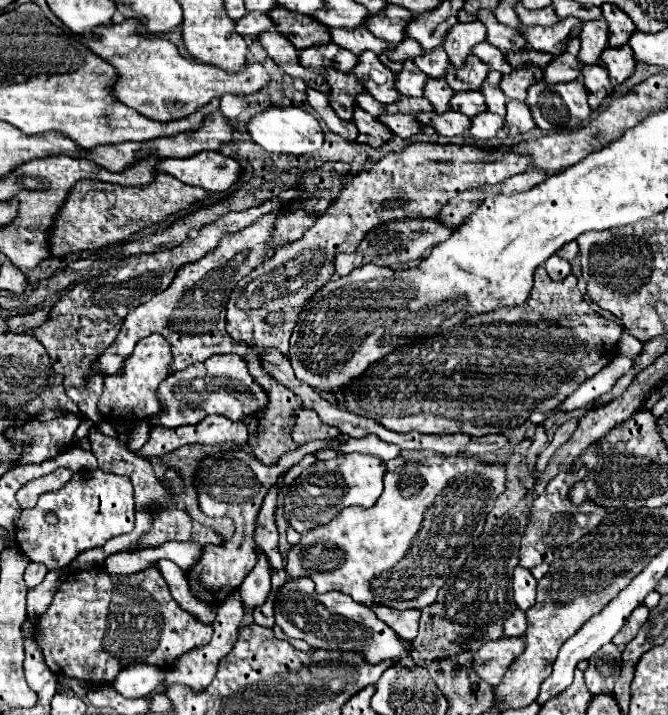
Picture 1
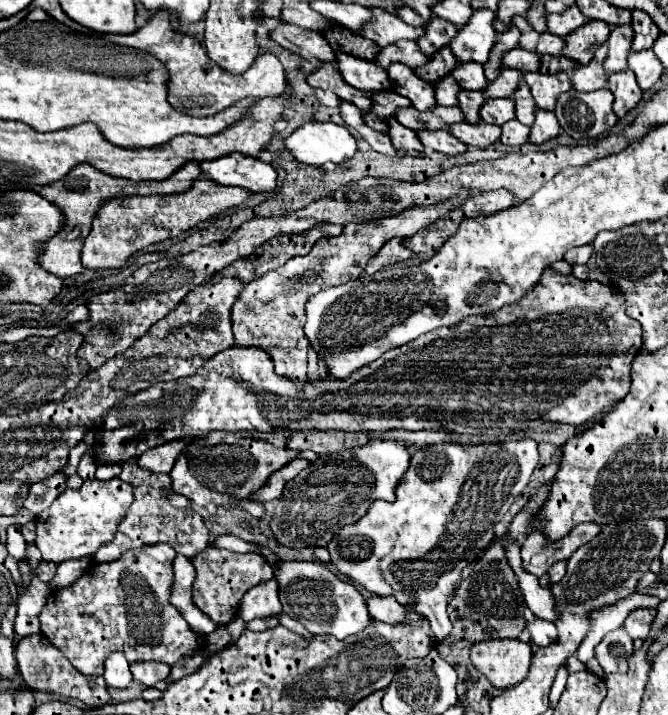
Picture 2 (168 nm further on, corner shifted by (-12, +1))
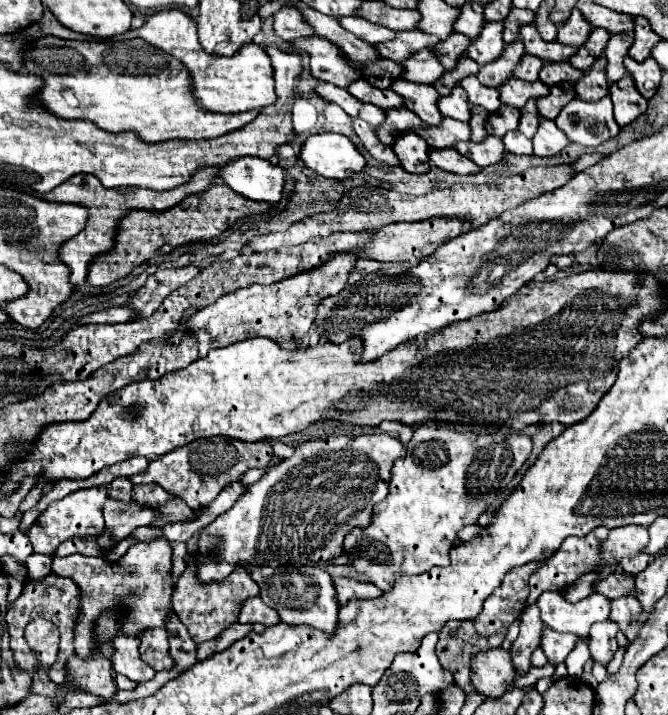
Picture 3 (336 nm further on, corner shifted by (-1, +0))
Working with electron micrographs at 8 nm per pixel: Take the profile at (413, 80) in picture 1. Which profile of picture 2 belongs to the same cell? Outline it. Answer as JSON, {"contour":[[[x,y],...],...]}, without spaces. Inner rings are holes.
{"contour":[[[450,75],[442,77],[438,83],[434,83],[436,87],[436,103],[438,105],[456,105],[456,93],[460,91],[460,85],[456,83],[456,79],[452,79]]]}

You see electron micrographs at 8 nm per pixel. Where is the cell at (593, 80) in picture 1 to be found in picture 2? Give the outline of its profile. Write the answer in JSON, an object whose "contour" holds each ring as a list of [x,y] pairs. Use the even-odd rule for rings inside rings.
{"contour":[[[630,69],[610,73],[608,89],[614,95],[616,117],[624,117],[642,99],[642,89],[638,87],[638,83],[636,83],[636,79],[634,79]]]}

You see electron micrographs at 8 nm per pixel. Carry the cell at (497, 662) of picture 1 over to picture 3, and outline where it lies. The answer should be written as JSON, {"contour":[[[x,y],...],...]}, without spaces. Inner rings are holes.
{"contour":[[[503,648],[479,652],[471,660],[471,684],[473,688],[489,698],[501,698],[507,686],[515,680],[515,668],[511,656]]]}

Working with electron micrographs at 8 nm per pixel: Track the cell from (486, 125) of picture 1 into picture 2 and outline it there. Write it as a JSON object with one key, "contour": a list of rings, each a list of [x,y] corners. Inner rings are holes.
{"contour":[[[512,119],[512,121],[508,121],[508,123],[502,125],[500,141],[504,145],[520,145],[520,143],[526,143],[528,141],[528,133],[530,133],[528,127],[524,127],[520,121]]]}

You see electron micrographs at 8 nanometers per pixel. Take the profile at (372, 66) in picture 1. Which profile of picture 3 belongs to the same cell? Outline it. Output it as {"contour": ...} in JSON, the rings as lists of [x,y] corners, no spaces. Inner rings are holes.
{"contour":[[[393,80],[391,90],[403,96],[405,108],[415,112],[427,126],[441,124],[441,112],[437,108],[439,92],[427,84],[413,84],[409,80]]]}

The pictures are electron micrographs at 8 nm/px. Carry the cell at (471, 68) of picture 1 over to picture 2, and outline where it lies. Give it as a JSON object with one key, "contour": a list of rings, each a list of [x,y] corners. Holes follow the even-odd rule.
{"contour":[[[502,69],[496,81],[490,81],[490,85],[482,91],[486,99],[490,97],[512,97],[516,87],[524,81],[524,73],[516,69]]]}

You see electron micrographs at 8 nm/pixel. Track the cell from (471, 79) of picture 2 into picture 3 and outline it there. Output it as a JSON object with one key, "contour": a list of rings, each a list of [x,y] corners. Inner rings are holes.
{"contour":[[[467,76],[461,80],[461,88],[469,94],[469,102],[475,106],[483,106],[489,112],[497,112],[497,108],[501,108],[501,100],[497,96],[495,88],[485,88],[483,84],[479,84],[477,76]]]}

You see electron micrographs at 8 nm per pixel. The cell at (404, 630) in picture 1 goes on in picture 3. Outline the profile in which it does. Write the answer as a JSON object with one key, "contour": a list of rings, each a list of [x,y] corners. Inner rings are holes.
{"contour":[[[345,577],[333,578],[333,586],[335,586],[335,592],[337,592],[339,604],[353,599],[375,599],[382,594],[382,591],[371,582],[362,582]]]}

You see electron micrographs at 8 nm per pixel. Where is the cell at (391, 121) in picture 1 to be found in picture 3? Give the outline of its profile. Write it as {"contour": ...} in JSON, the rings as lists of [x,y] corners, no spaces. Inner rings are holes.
{"contour":[[[445,148],[445,150],[431,150],[431,162],[451,174],[459,174],[459,176],[471,176],[471,174],[479,174],[481,168],[477,164],[473,164],[469,158],[461,156],[457,150],[453,148]]]}

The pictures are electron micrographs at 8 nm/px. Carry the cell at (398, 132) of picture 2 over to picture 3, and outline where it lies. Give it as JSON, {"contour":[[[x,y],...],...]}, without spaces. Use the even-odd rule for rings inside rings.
{"contour":[[[407,132],[397,138],[393,144],[393,150],[397,158],[401,160],[401,166],[407,172],[413,174],[427,174],[429,172],[429,150],[431,146],[415,132]]]}

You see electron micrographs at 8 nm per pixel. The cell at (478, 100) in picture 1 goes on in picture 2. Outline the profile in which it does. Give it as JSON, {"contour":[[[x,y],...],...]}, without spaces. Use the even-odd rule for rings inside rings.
{"contour":[[[488,99],[480,107],[480,117],[486,123],[502,125],[502,123],[514,119],[514,101],[512,99]]]}

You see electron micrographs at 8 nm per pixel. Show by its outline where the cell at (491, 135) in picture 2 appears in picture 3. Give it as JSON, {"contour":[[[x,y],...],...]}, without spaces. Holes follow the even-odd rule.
{"contour":[[[487,136],[485,142],[475,144],[475,142],[461,142],[455,146],[455,150],[463,156],[467,156],[469,160],[477,162],[477,166],[485,168],[491,164],[497,164],[505,158],[505,146],[503,140],[497,136]]]}

